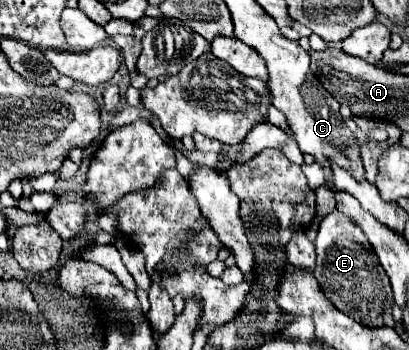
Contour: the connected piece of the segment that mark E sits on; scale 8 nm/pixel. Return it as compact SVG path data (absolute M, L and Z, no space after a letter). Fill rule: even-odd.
M333 209L321 223L317 233L317 267L315 277L325 293L325 297L345 315L361 321L367 313L367 301L393 301L393 291L389 285L389 277L377 255L373 253L369 241L361 235L359 227L345 215Z

